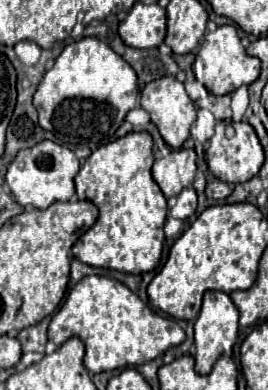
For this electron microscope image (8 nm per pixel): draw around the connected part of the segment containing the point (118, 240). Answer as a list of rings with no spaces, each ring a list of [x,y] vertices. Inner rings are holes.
[[[148,132],[126,134],[92,152],[76,176],[76,194],[80,200],[96,204],[100,216],[74,244],[74,258],[88,266],[112,268],[128,274],[150,272],[160,264],[168,206],[162,190],[152,178],[152,162],[152,136]]]

